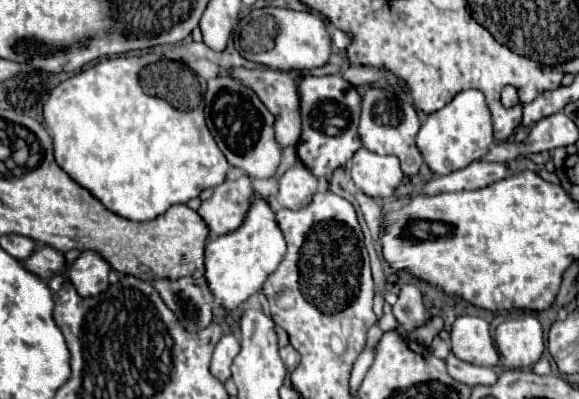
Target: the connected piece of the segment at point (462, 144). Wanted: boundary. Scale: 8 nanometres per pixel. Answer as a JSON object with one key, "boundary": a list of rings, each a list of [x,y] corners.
{"boundary":[[[467,89],[457,93],[451,103],[427,117],[417,135],[417,147],[421,155],[429,169],[437,175],[447,175],[451,171],[471,165],[473,161],[483,159],[493,141],[495,137],[491,111],[485,103],[485,95],[479,89]]]}

